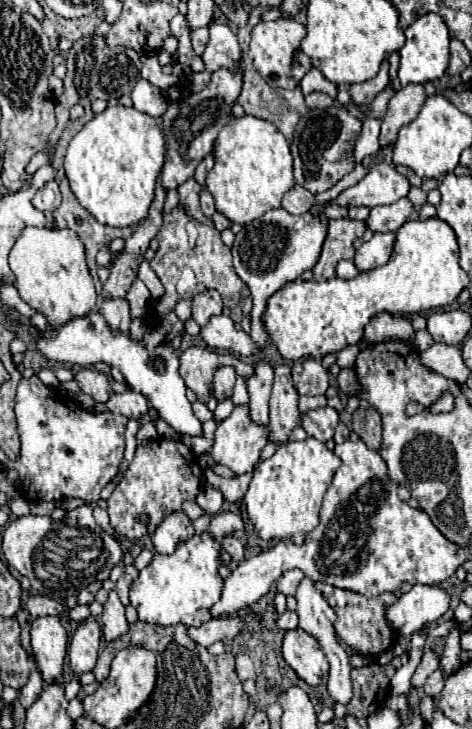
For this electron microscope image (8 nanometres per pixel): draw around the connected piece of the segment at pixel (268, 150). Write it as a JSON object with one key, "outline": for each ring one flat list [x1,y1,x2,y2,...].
{"outline":[[244,115,240,119,232,117,230,123,226,123,226,127,220,131,220,135,216,139,214,155,216,155,216,163,206,177,206,189,214,195,216,211,226,215,232,223,248,225,254,219,262,217,266,211,280,207,282,195,294,185,290,145,284,139,284,135,270,121,264,121,264,119,258,119,252,115]]}

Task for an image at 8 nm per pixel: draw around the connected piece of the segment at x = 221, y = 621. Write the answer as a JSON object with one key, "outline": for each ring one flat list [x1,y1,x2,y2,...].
{"outline":[[214,617,200,627,188,627,188,637,202,647,210,647,214,641,236,637,240,629,244,629,244,623,238,617]]}

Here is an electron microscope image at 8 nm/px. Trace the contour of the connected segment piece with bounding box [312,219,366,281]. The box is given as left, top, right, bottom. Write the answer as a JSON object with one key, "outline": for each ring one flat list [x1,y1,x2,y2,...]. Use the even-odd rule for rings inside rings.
{"outline":[[330,219,328,221,328,237,322,247,322,255,314,265,314,279,328,281,336,277,336,263,340,259,354,259,354,239,364,235,366,225,354,219]]}

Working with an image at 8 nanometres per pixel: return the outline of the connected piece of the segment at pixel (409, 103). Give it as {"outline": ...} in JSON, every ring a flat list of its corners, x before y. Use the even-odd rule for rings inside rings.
{"outline":[[406,85,396,91,396,95,388,103,388,111,380,127,380,149,396,143,398,131,416,119,426,97,428,95,424,91,424,85]]}

